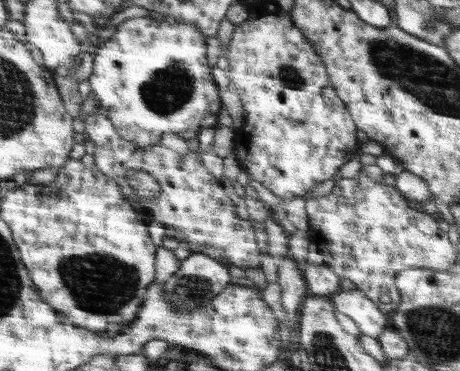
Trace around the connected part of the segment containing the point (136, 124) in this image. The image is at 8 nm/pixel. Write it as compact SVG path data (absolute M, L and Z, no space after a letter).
M139 17L129 18L116 26L108 41L97 47L89 84L100 100L100 110L108 114L123 138L136 147L146 147L159 144L165 133L191 135L220 127L223 90L219 90L219 82L215 82L215 68L211 68L207 60L206 37L191 23L167 23L151 17Z

